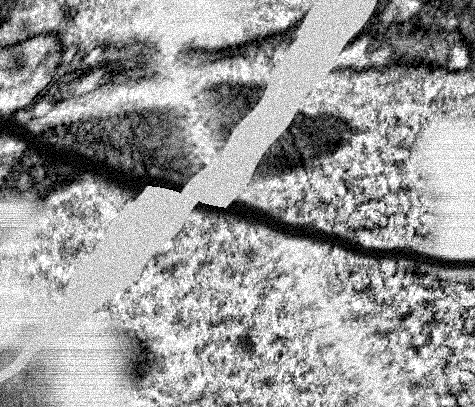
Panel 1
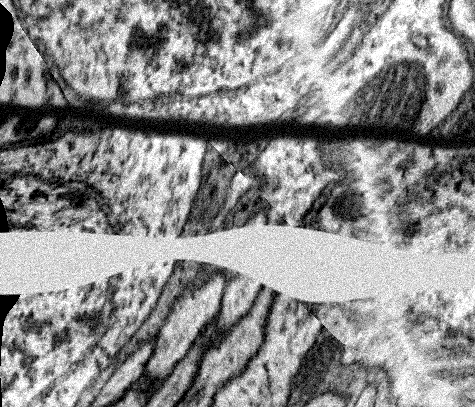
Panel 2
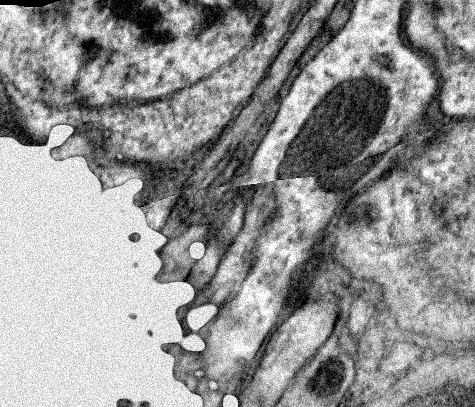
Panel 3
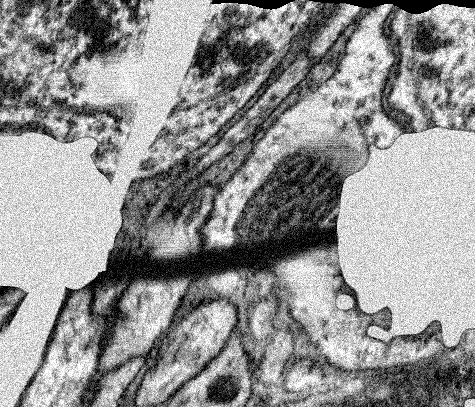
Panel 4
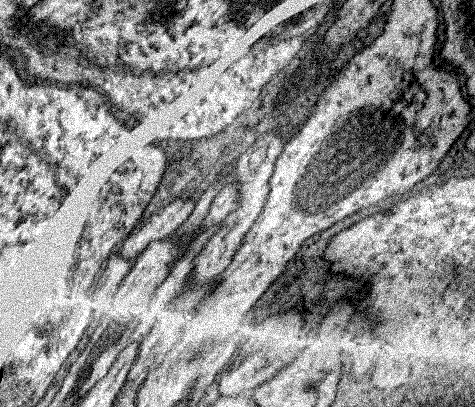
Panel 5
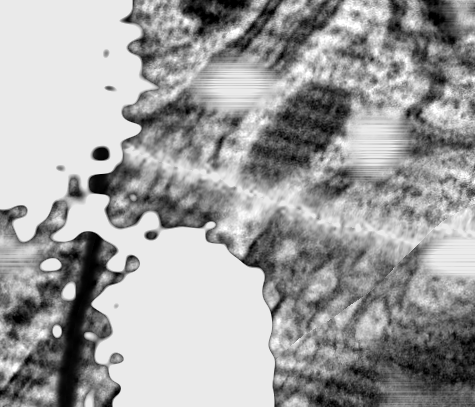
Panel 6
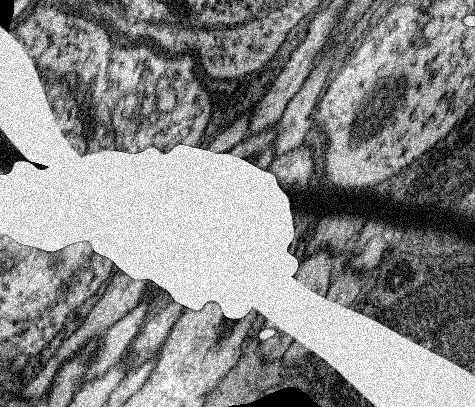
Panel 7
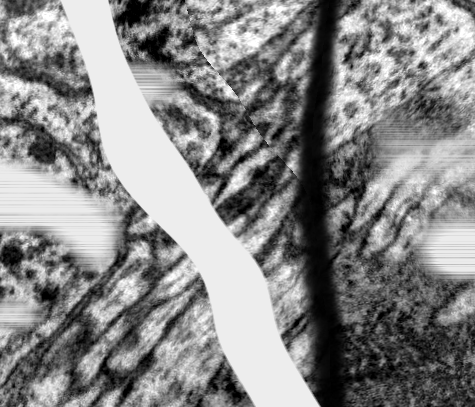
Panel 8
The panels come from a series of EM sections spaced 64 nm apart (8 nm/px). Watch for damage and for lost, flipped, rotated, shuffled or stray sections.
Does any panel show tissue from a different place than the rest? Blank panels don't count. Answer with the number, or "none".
1

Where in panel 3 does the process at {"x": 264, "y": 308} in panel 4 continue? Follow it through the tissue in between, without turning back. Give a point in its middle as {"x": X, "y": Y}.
{"x": 360, "y": 312}

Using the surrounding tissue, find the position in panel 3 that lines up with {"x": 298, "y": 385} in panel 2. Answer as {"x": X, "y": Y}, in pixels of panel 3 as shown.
{"x": 284, "y": 297}

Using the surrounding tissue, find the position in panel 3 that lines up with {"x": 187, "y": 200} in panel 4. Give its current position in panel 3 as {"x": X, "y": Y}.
{"x": 230, "y": 160}

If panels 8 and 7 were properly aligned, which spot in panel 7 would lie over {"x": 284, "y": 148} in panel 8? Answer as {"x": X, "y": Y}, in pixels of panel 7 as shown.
{"x": 284, "y": 159}

